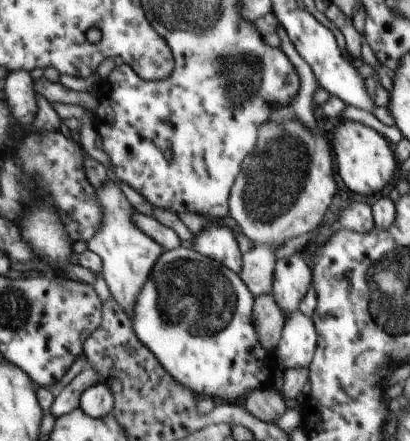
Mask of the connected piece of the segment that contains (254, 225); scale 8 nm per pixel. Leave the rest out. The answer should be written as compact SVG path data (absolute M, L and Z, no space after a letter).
M276 121L268 122L264 130L260 130L260 146L248 154L248 166L244 166L244 174L240 174L240 182L236 182L236 190L231 192L231 215L242 228L243 234L253 242L253 247L244 253L239 277L255 297L270 294L275 280L275 252L292 236L300 236L304 232L312 232L324 212L330 206L330 200L336 192L336 182L332 176L332 154L324 136L314 136L300 122L286 122L282 126Z

